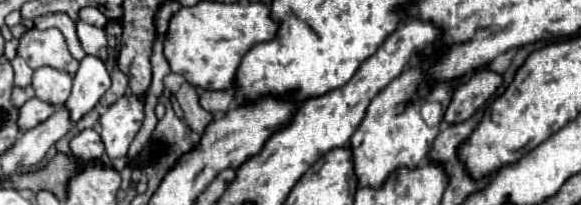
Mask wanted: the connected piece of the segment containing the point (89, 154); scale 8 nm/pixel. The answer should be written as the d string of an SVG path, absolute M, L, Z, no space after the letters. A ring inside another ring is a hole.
M84 129L72 137L70 151L82 161L92 161L104 155L104 143L94 129Z

